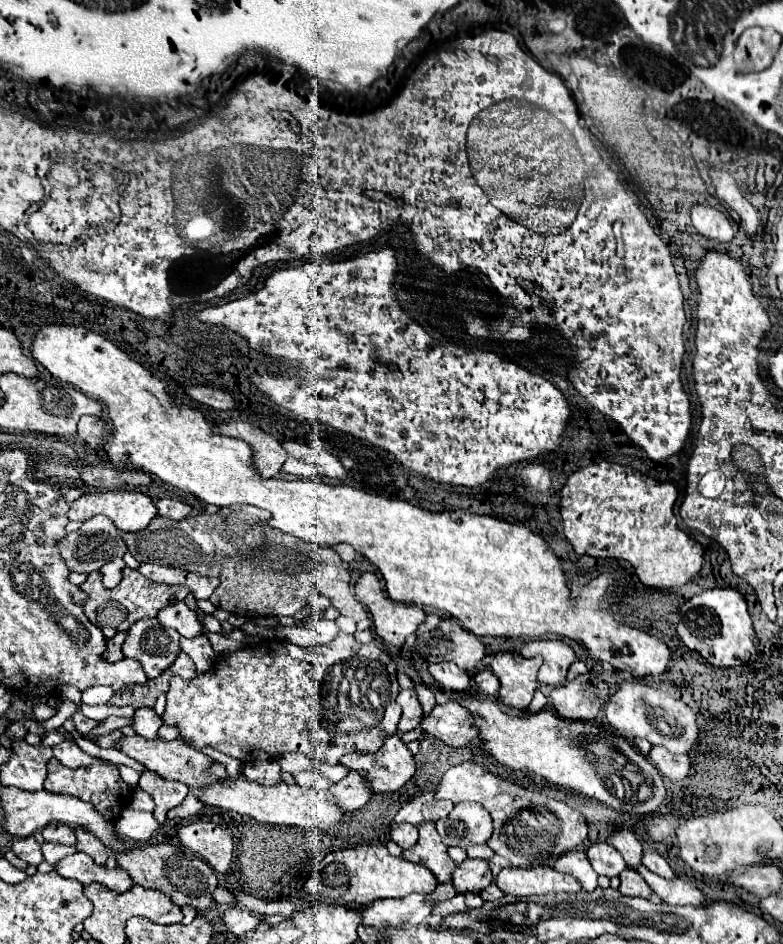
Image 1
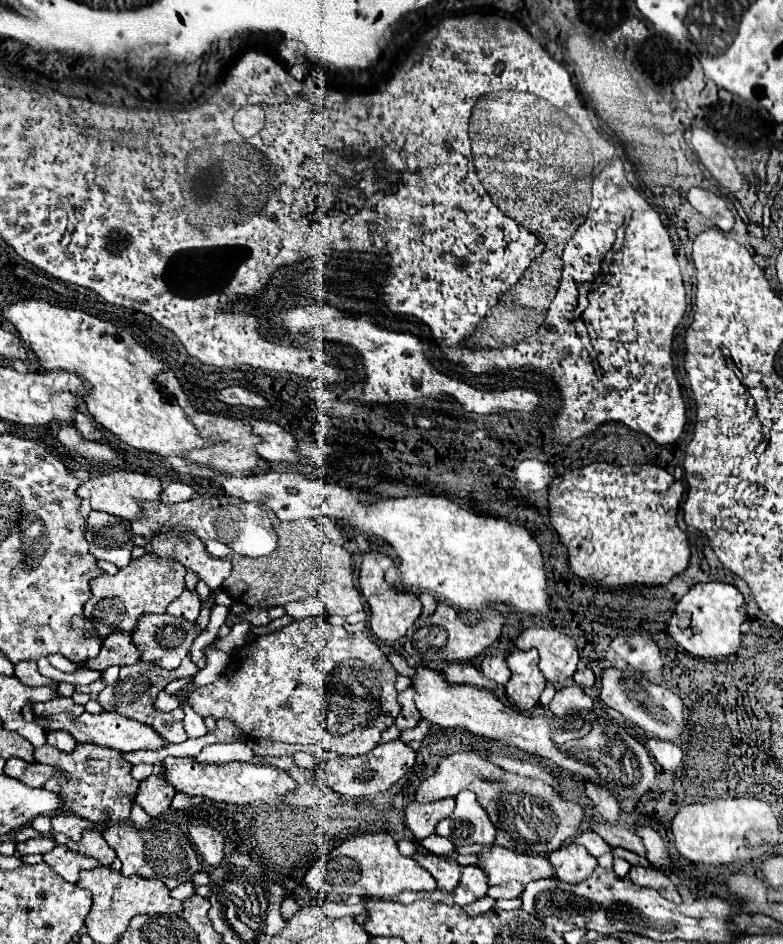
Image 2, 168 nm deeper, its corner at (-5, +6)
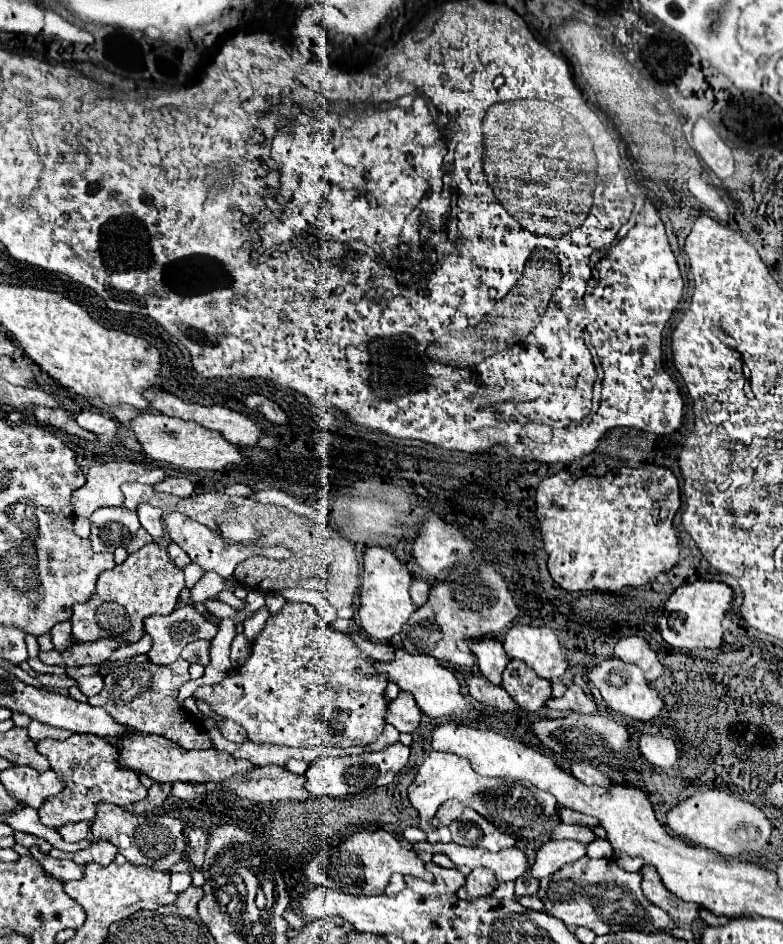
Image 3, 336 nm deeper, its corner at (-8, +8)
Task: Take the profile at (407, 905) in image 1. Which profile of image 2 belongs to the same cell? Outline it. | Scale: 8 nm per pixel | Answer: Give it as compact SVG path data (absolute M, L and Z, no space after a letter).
M367 897L361 899L359 903L353 903L353 905L348 904L346 906L345 902L325 902L322 904L321 908L324 914L328 917L341 918L345 916L356 916L359 913L367 913Z

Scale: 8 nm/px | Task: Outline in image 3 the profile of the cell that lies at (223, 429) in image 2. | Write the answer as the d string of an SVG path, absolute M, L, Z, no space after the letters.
M140 413L130 421L130 429L136 435L142 451L154 461L166 461L182 469L224 469L230 463L242 461L238 447L228 443L218 431L208 431L198 423L186 423L168 415Z

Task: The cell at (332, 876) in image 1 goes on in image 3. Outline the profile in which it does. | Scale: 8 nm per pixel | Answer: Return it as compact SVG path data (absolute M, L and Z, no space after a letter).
M384 829L376 831L360 831L350 835L344 843L334 847L328 853L318 853L306 867L306 877L312 885L322 885L330 889L338 889L350 895L380 895L384 893L384 887L388 885L388 879L392 873L412 875L424 881L432 881L432 873L426 871L422 859L410 851L404 849L394 835L390 835Z

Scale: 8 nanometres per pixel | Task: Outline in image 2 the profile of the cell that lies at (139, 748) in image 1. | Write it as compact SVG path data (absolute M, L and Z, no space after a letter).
M103 711L99 715L91 715L91 713L83 713L81 717L71 717L67 713L59 713L59 715L47 715L47 721L39 721L43 727L49 729L65 729L69 731L79 743L95 743L101 747L109 747L109 749L119 749L119 751L139 751L139 749L149 749L149 751L157 751L167 747L169 743L149 725L141 723L141 721L133 721L127 719L119 713L109 713Z

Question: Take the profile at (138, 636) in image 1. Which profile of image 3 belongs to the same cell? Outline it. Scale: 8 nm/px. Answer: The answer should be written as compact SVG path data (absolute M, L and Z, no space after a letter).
M190 605L176 609L166 617L152 615L144 619L144 629L152 637L152 649L148 651L148 657L156 665L174 663L188 643L198 639L212 639L218 631L216 625L208 623Z

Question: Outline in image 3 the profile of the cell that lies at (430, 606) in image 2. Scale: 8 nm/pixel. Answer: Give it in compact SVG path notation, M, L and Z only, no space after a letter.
M414 581L410 585L410 597L416 607L420 607L428 601L428 591L430 591L430 585L426 581Z

